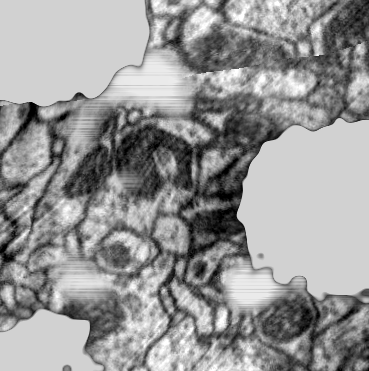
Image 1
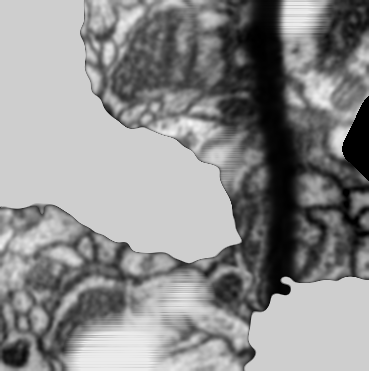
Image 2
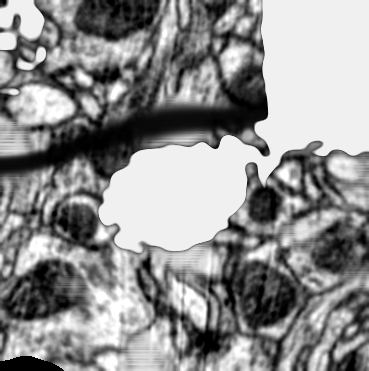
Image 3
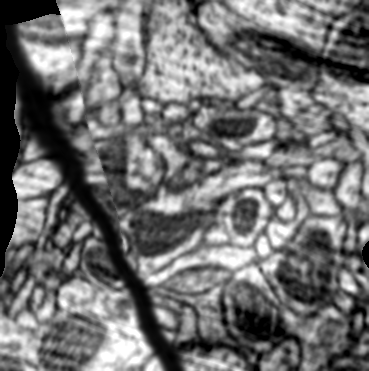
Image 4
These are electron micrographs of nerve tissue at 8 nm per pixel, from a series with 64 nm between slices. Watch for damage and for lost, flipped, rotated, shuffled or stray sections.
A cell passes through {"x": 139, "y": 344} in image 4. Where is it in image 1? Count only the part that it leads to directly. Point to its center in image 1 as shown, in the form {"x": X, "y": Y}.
{"x": 103, "y": 322}

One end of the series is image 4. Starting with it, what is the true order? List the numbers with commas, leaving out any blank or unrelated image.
4, 3, 1, 2

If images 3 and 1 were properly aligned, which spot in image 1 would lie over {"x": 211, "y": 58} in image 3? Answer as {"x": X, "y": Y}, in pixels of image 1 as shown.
{"x": 178, "y": 28}

